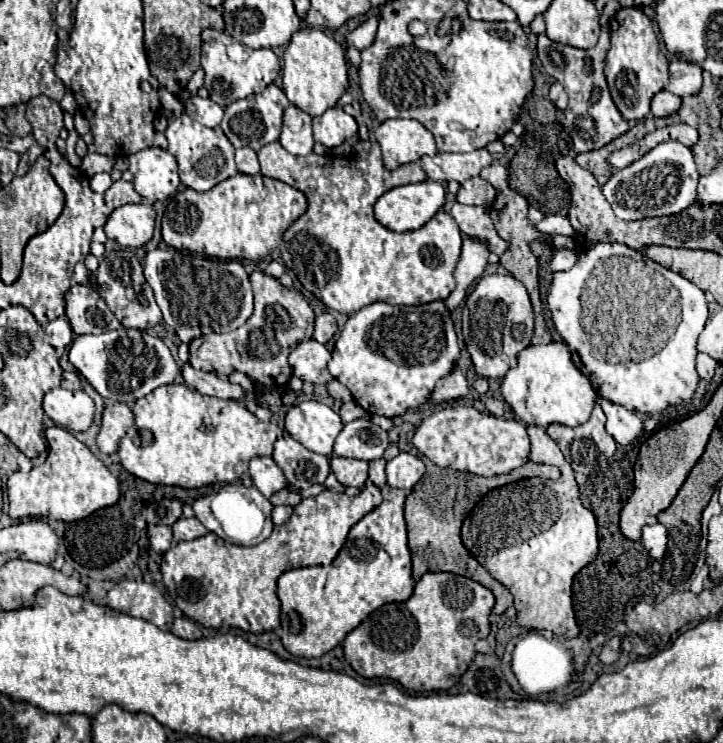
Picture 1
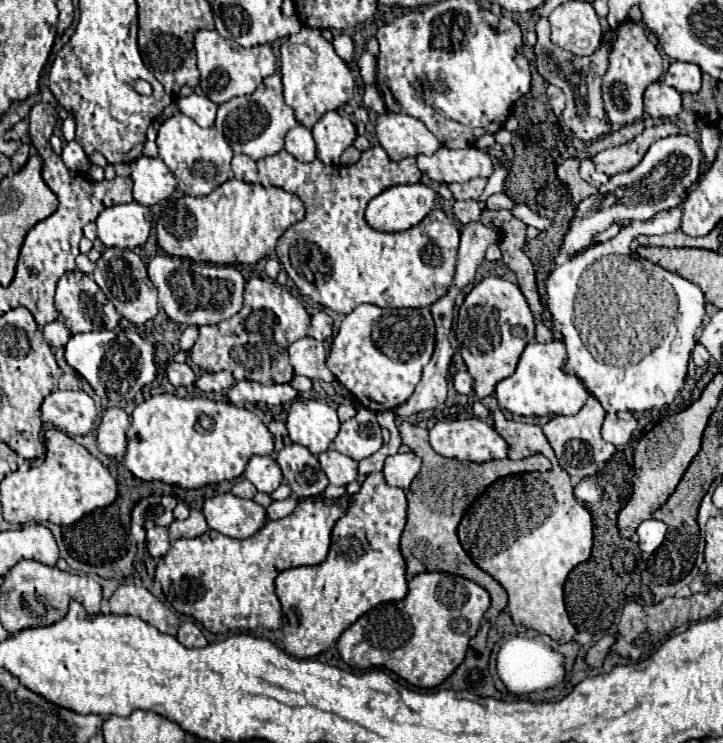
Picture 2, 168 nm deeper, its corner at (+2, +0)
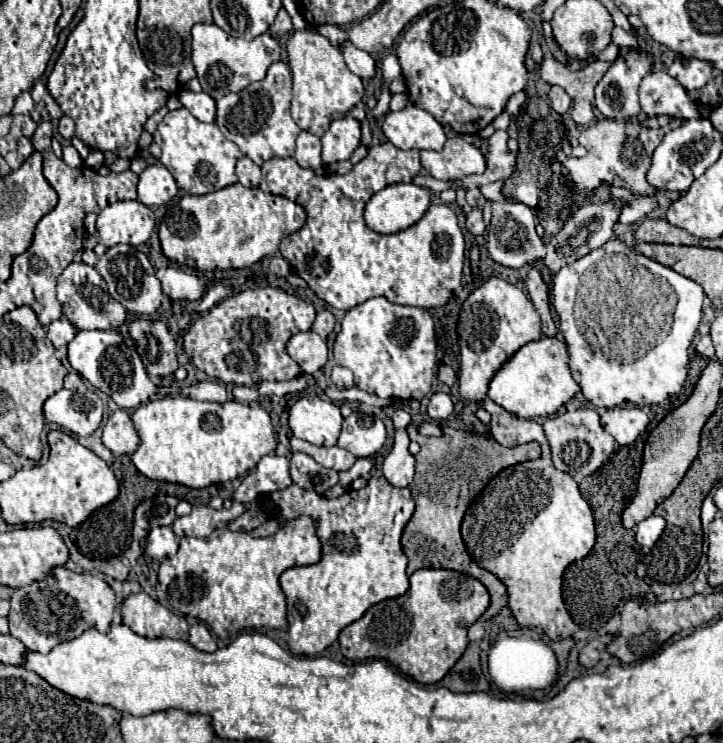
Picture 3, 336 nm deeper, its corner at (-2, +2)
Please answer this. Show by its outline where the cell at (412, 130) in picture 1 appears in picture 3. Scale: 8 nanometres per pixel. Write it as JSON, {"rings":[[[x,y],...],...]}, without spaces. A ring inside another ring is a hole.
{"rings":[[[406,106],[404,110],[388,112],[382,130],[386,138],[402,150],[442,150],[446,142],[442,124],[430,112],[418,106]]]}

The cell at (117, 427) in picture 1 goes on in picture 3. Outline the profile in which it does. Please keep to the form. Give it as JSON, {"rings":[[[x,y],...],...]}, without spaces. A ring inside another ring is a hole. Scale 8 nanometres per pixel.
{"rings":[[[116,410],[110,414],[108,422],[104,424],[102,442],[114,456],[120,456],[120,454],[130,456],[136,452],[140,438],[126,410]]]}

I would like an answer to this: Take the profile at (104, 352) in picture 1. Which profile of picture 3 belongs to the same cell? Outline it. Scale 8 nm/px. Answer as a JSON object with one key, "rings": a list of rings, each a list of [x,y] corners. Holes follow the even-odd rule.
{"rings":[[[118,330],[78,332],[68,344],[68,362],[82,378],[86,378],[94,388],[108,394],[124,410],[138,408],[142,402],[158,394],[158,386],[150,382],[138,352],[134,352],[134,344],[130,344],[130,340],[126,340],[126,336],[122,336]]]}

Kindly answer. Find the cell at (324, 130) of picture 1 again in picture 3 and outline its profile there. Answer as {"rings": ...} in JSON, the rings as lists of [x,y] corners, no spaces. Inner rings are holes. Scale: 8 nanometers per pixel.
{"rings":[[[346,114],[340,120],[334,120],[326,134],[322,136],[322,158],[324,164],[332,164],[338,160],[350,160],[352,152],[360,146],[362,130],[360,122]]]}

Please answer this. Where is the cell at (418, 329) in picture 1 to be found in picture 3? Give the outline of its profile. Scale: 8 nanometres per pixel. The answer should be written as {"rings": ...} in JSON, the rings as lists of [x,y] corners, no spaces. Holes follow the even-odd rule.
{"rings":[[[370,298],[350,308],[334,340],[334,362],[354,372],[354,384],[380,398],[422,400],[436,376],[436,336],[428,310]]]}

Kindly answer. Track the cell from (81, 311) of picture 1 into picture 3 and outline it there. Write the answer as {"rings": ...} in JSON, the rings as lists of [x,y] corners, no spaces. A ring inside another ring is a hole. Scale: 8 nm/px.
{"rings":[[[72,262],[58,278],[58,302],[62,304],[62,314],[76,326],[76,330],[114,330],[124,324],[126,310],[118,304],[106,288],[104,278],[84,262]]]}

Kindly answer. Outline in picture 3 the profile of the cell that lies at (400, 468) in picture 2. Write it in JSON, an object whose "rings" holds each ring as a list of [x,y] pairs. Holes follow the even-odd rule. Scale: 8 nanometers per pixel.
{"rings":[[[396,430],[394,448],[384,458],[384,464],[382,464],[384,478],[396,488],[406,488],[414,476],[414,456],[408,452],[408,444],[410,444],[408,432]]]}

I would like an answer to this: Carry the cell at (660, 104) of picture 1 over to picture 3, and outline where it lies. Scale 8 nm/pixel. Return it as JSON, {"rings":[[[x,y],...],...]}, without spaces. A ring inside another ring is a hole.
{"rings":[[[654,70],[644,76],[640,84],[640,106],[648,116],[672,116],[690,120],[698,116],[696,104],[688,98],[686,90],[666,70]]]}

